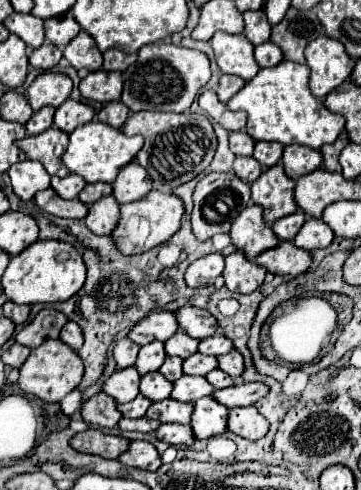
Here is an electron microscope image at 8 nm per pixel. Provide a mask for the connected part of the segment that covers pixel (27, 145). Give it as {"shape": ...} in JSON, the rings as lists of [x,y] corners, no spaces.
{"shape":[[[50,127],[36,137],[24,137],[18,141],[18,147],[26,153],[28,159],[40,161],[50,175],[66,177],[70,173],[62,163],[62,155],[68,147],[68,135],[64,131]]]}

